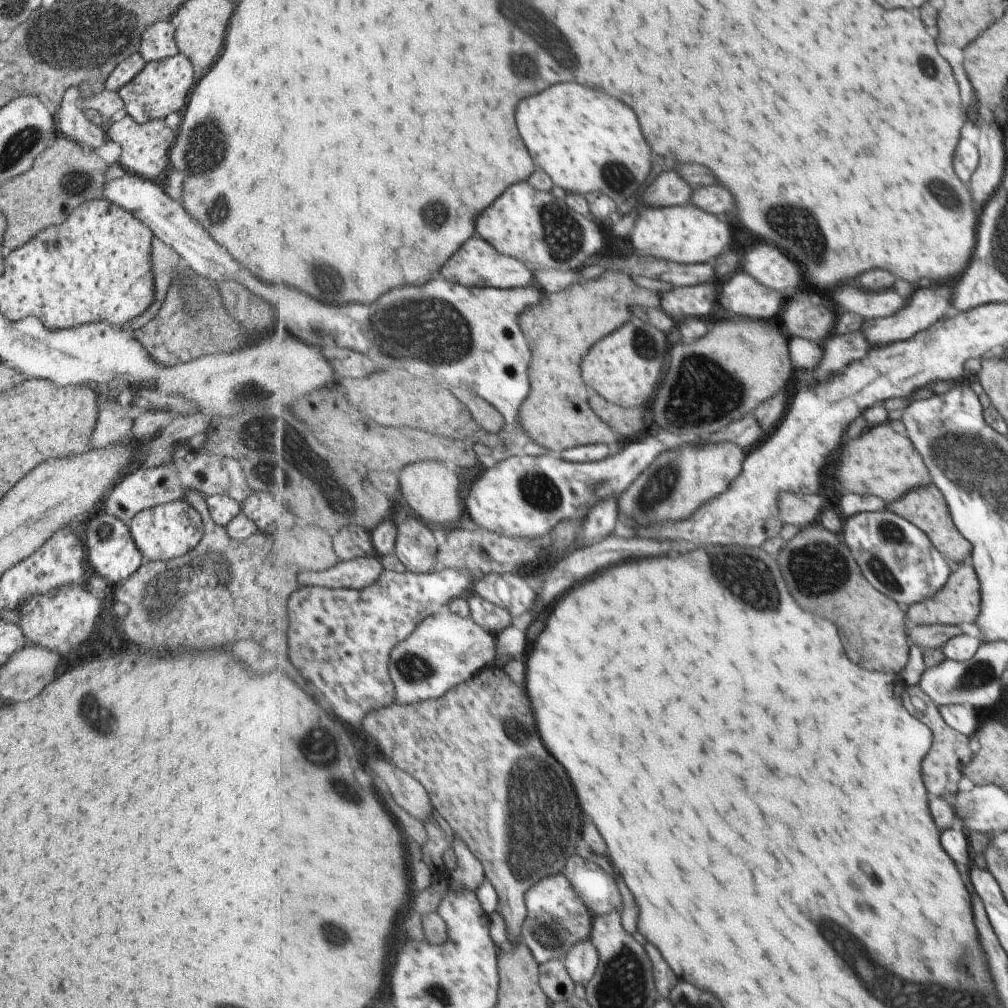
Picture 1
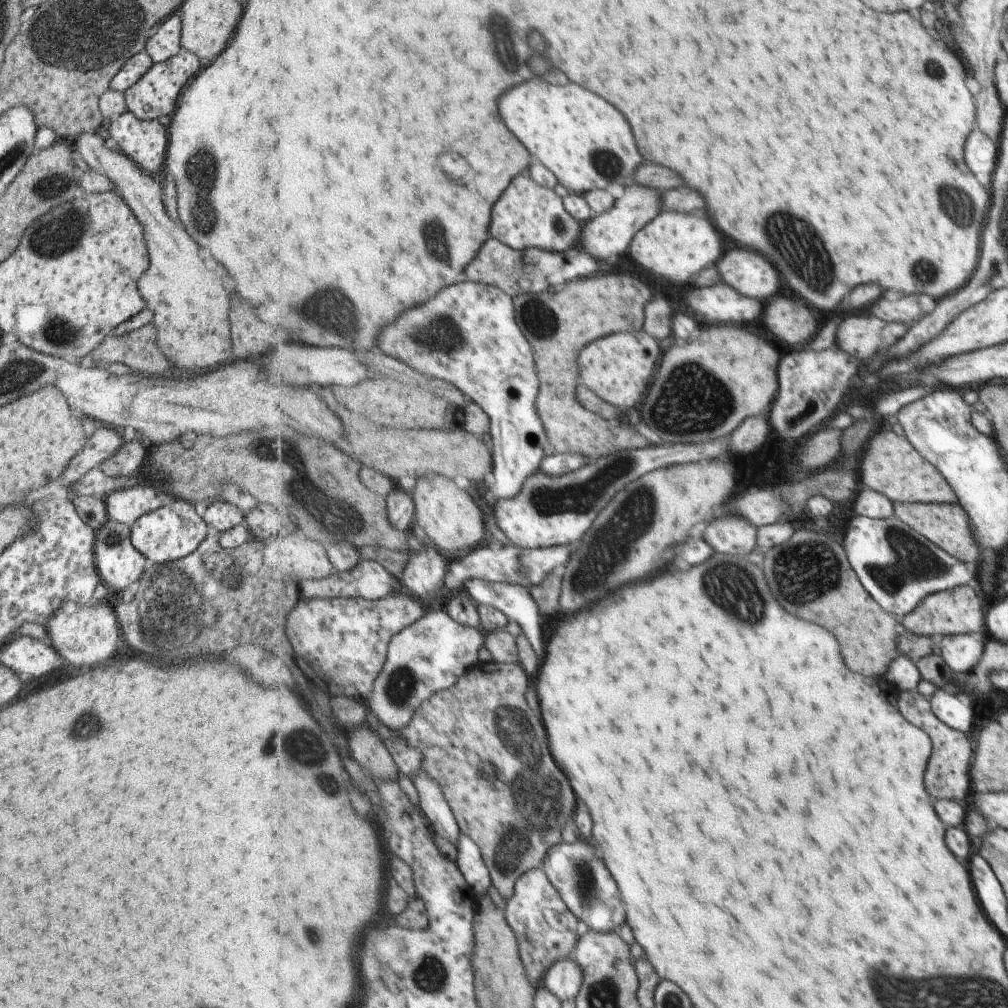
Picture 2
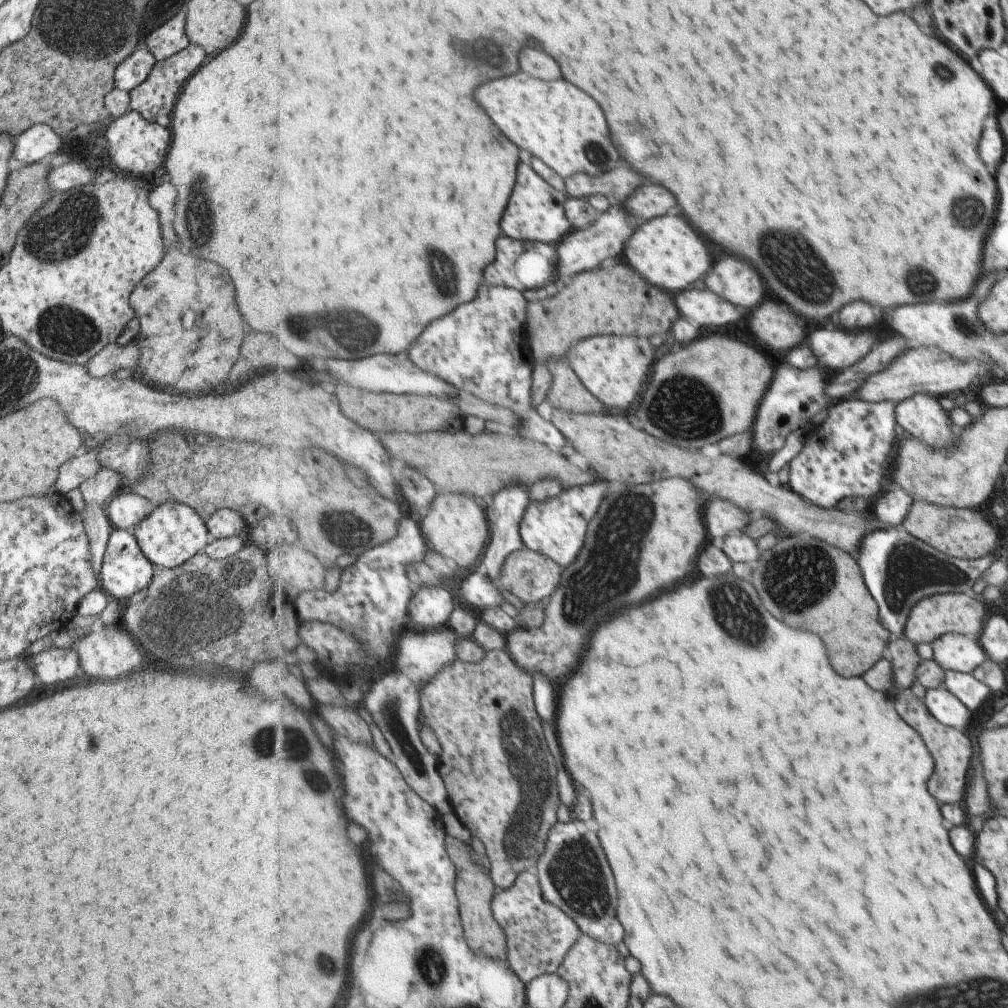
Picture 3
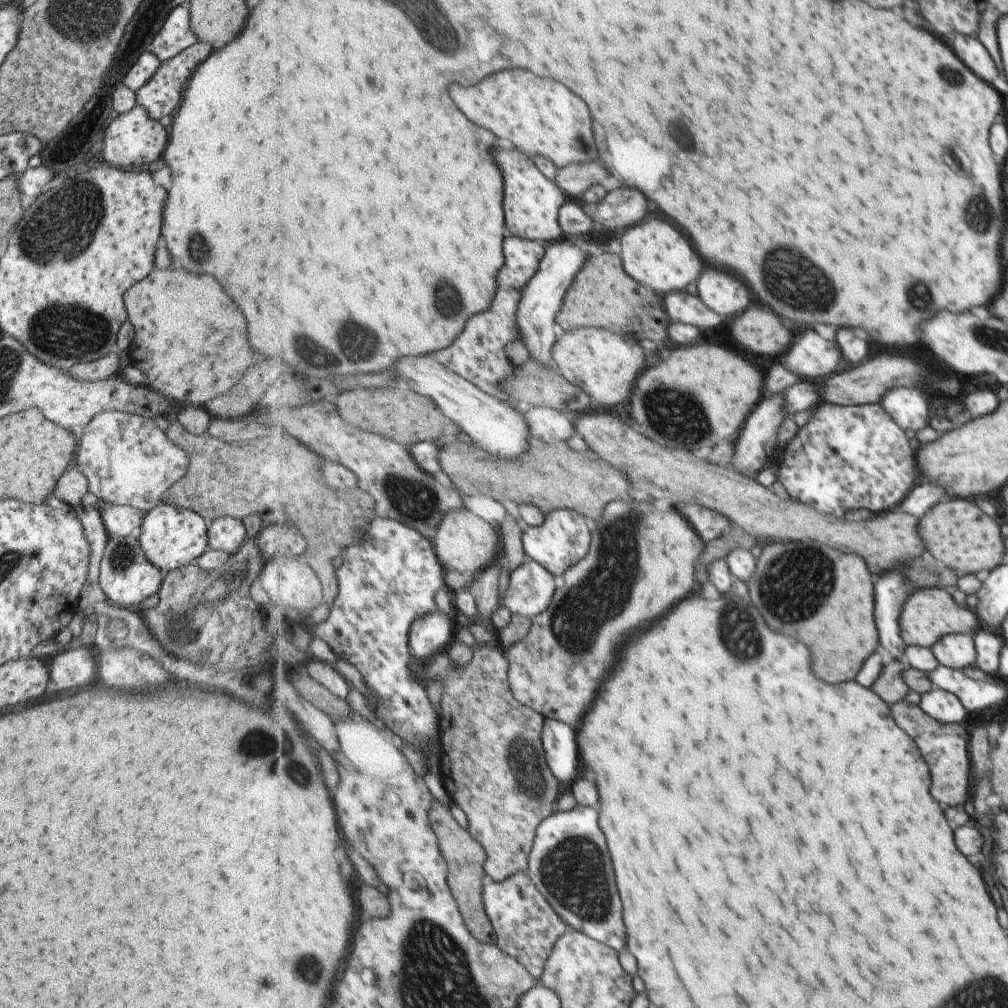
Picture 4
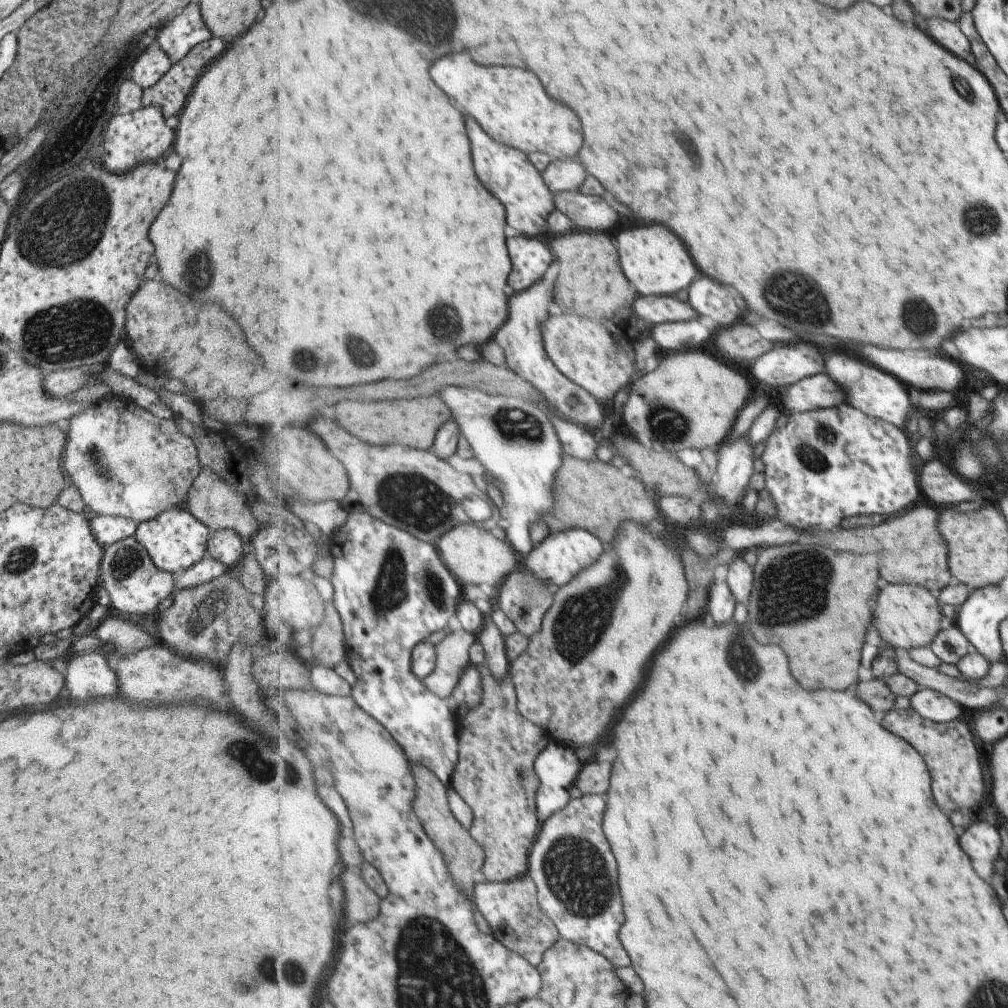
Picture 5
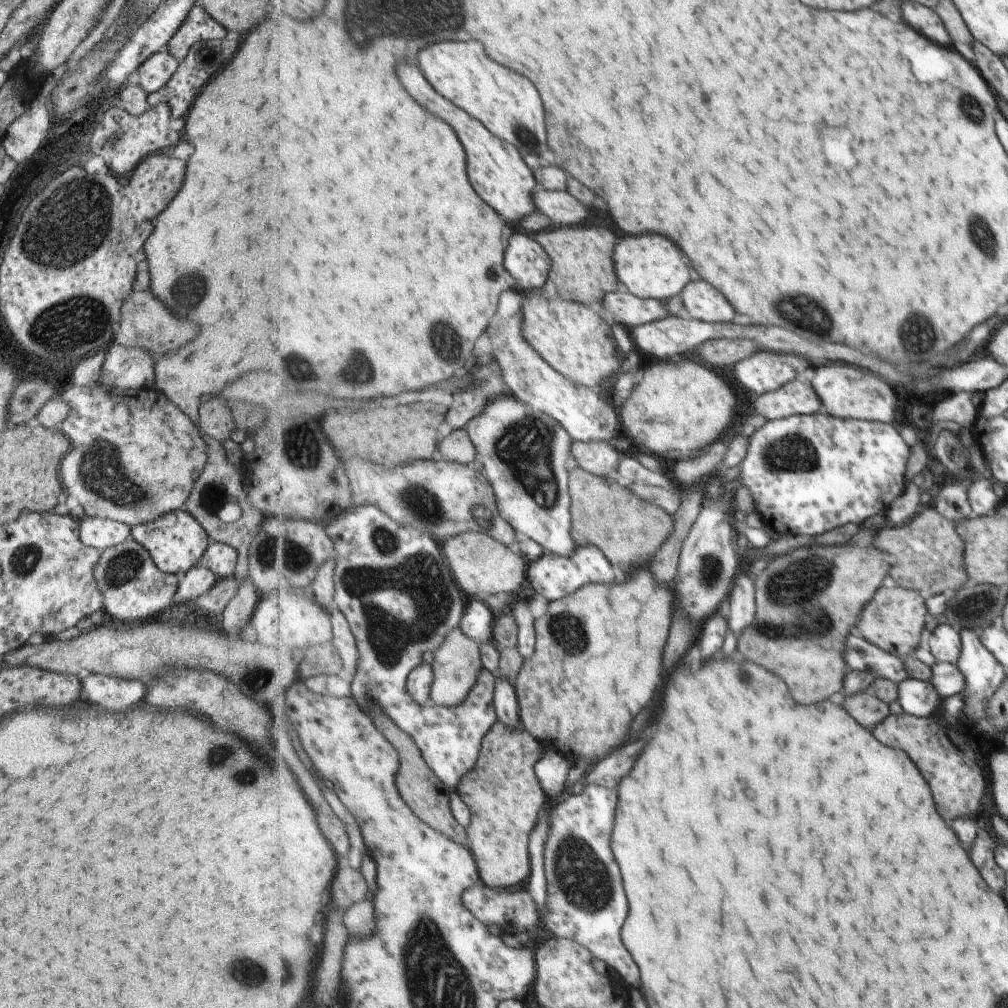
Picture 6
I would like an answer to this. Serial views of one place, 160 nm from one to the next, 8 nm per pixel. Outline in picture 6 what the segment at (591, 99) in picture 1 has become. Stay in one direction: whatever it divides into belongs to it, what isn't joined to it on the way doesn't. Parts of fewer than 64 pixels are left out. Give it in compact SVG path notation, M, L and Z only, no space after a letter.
M441 42L423 49L418 64L427 80L447 100L478 118L492 133L527 154L551 150L548 143L545 108L537 86L523 74L493 62L481 42Z

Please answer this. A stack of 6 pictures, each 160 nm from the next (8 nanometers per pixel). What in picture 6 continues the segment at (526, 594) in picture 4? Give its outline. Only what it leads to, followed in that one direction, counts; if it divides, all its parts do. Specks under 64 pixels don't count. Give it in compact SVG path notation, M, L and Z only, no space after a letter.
M519 599L512 607L511 613L518 624L518 646L523 658L533 656L538 641L535 614L531 612L528 599Z

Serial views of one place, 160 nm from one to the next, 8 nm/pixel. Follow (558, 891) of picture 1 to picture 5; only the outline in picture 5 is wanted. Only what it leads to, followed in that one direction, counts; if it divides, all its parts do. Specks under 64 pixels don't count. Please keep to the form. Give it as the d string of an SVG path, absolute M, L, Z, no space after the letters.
M529 874L502 883L487 880L477 883L474 897L478 909L494 928L494 932L503 934L523 934L527 944L523 946L523 956L535 967L542 964L543 957L561 937L558 926L542 909L538 899L538 886Z

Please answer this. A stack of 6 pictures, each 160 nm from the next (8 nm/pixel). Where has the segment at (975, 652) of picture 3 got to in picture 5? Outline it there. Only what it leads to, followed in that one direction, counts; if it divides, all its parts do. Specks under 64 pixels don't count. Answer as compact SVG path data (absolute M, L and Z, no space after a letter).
M955 623L947 627L944 626L930 647L939 656L940 662L948 665L955 665L970 650L968 640Z

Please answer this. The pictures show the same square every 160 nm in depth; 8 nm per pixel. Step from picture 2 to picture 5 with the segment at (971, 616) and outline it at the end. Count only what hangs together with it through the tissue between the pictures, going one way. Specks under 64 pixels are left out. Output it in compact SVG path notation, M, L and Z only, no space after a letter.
M891 583L881 590L877 602L874 603L875 618L873 627L877 628L879 636L889 641L896 649L914 649L915 647L929 647L939 634L941 612L939 612L939 599L936 592L928 587L919 586L918 583Z

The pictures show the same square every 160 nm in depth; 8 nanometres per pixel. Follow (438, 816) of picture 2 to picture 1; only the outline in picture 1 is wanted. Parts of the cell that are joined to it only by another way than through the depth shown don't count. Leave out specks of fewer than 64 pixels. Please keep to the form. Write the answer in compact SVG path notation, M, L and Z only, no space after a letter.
M455 834L452 839L451 848L457 856L457 866L447 873L448 886L453 887L455 891L461 891L462 887L466 887L476 894L482 883L486 881L483 863L471 852L463 839Z

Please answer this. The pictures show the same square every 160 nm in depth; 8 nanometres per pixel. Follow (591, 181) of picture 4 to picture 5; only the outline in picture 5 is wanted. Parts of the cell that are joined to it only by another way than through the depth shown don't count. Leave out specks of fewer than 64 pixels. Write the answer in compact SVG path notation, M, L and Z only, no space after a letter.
M579 160L552 161L543 172L545 182L554 194L579 191L589 176Z

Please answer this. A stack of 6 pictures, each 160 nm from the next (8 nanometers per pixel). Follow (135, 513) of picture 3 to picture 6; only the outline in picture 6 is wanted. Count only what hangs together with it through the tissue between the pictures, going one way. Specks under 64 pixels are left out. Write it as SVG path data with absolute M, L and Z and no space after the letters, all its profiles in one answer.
M84 516L79 523L78 535L81 542L98 552L121 544L130 537L130 527L119 521Z

